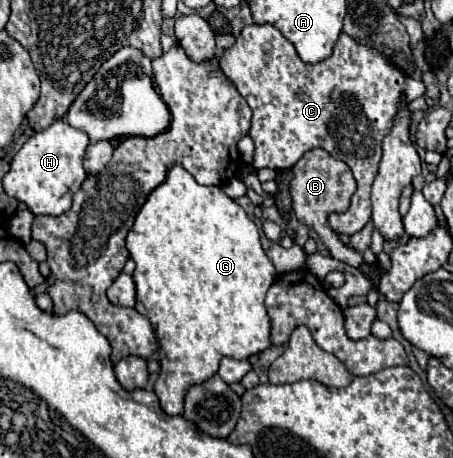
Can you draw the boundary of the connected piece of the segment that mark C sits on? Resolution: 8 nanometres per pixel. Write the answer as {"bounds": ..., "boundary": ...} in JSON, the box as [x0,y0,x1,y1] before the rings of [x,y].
{"bounds":[221,25,425,235],"boundary":[[[249,25],[243,27],[235,45],[225,49],[221,55],[221,69],[229,77],[229,81],[237,87],[241,97],[253,109],[251,121],[251,139],[255,141],[255,161],[253,167],[259,171],[263,167],[269,169],[291,169],[307,151],[325,149],[335,159],[349,165],[355,175],[357,191],[351,199],[351,205],[345,213],[329,215],[329,223],[333,231],[353,235],[361,231],[371,219],[371,183],[377,173],[381,161],[381,141],[389,133],[391,119],[397,113],[401,95],[405,93],[407,101],[413,101],[425,93],[423,81],[405,77],[385,55],[355,43],[349,35],[341,35],[335,43],[331,57],[319,63],[303,63],[295,51],[295,47],[273,27],[273,25]]]}

